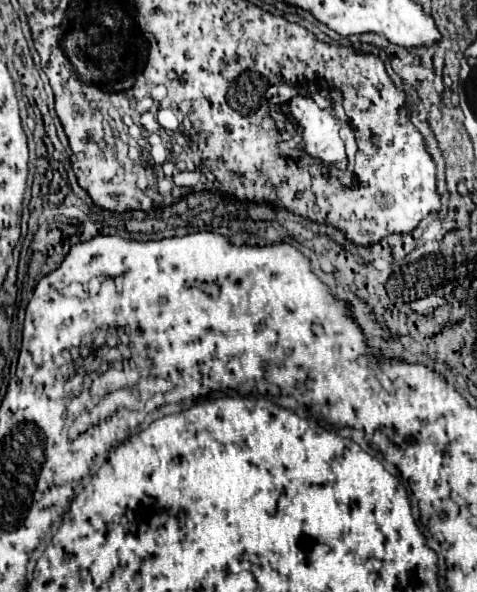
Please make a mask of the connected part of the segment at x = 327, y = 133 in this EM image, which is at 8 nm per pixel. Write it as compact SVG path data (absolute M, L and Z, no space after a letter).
M292 98L286 106L282 106L282 112L286 114L288 120L296 122L302 128L302 142L306 146L306 154L312 158L322 158L328 164L342 164L342 150L344 150L344 140L340 138L340 130L344 122L334 116L332 110L320 110L312 98Z

